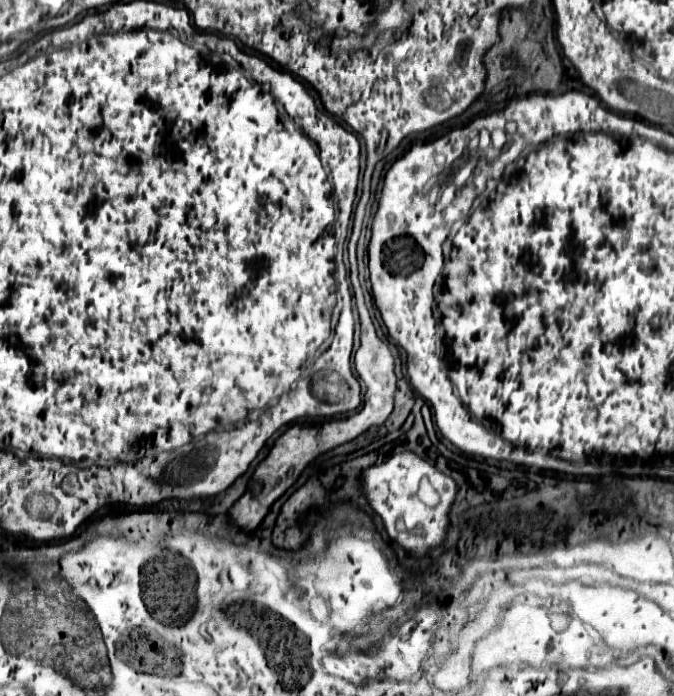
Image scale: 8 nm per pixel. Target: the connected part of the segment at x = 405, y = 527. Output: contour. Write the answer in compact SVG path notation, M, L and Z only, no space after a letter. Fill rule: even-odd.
M403 452L403 454L393 456L385 464L367 468L363 472L363 488L365 488L365 496L371 504L371 508L377 514L381 514L387 534L393 540L397 540L405 550L421 556L431 546L437 546L443 542L445 528L449 524L447 512L457 494L457 486L449 476L441 474L439 470L435 470L431 464L421 460L413 452ZM423 478L427 478L429 484L433 486L433 490L439 494L441 502L437 506L427 506L417 498L417 490L419 490L419 484Z

